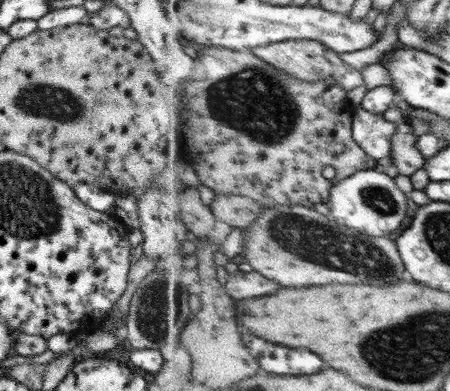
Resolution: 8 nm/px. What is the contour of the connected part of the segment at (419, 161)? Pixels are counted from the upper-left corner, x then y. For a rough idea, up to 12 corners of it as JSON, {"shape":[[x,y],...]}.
{"shape":[[403,116],[394,137],[399,175],[413,177],[427,158],[418,150],[412,122]]}

